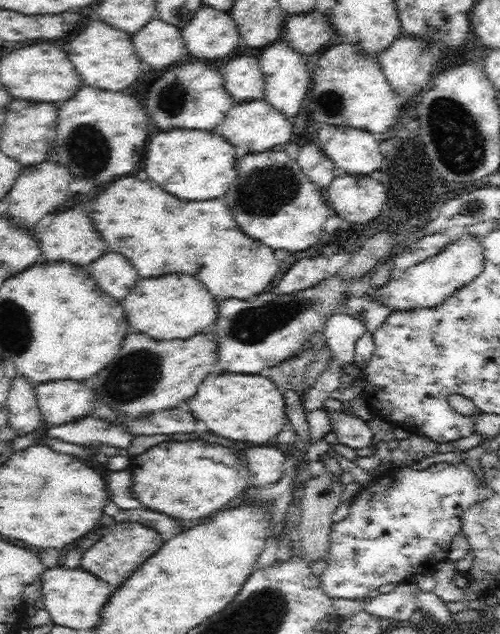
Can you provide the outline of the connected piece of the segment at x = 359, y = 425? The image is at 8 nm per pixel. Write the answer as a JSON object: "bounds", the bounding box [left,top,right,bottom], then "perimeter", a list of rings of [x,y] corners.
{"bounds":[328,410,372,450],"perimeter":[[[331,410],[328,413],[331,432],[336,434],[338,442],[353,449],[364,448],[367,450],[367,446],[372,440],[372,433],[367,421],[354,414],[345,414],[339,410]]]}

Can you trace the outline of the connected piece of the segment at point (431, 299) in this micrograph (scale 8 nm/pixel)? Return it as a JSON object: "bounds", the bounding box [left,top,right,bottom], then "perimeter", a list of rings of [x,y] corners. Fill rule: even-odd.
{"bounds":[366,235,481,312],"perimeter":[[[460,235],[456,244],[450,244],[444,252],[400,270],[384,284],[372,286],[366,295],[370,302],[386,306],[392,312],[412,312],[438,306],[456,287],[473,279],[481,269],[481,248],[475,244],[475,236]]]}

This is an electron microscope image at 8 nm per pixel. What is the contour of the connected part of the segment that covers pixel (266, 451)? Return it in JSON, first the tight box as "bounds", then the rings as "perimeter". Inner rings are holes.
{"bounds":[246,443,286,488],"perimeter":[[[274,443],[270,446],[250,446],[246,450],[246,458],[250,480],[256,488],[271,485],[284,474],[282,465],[286,456]]]}

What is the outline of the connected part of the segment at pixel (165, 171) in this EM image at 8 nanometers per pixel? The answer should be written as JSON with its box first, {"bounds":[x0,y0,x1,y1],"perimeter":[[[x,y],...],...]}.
{"bounds":[144,126,237,198],"perimeter":[[[172,126],[147,140],[144,172],[160,182],[164,190],[180,194],[180,198],[218,198],[224,196],[230,182],[236,178],[237,149],[218,130],[178,128]]]}

